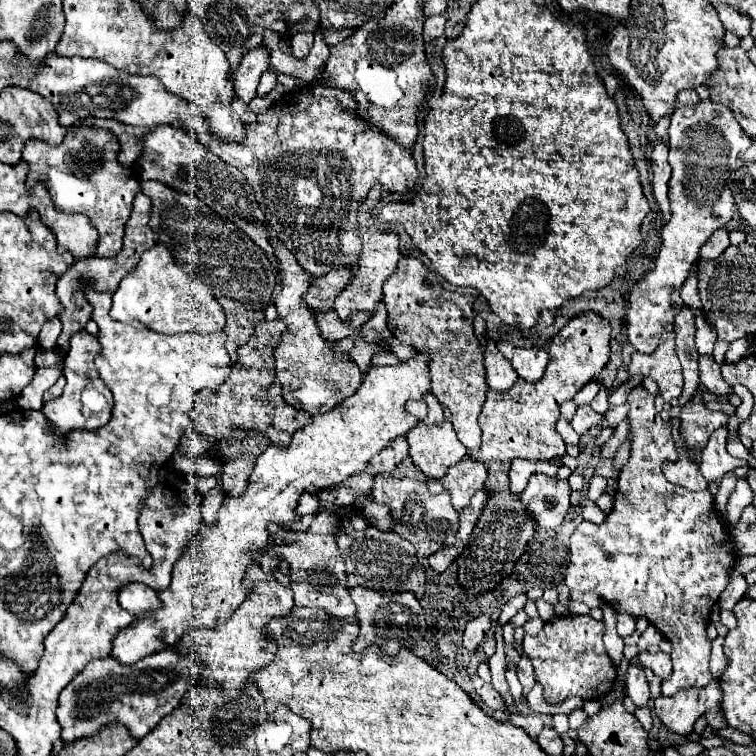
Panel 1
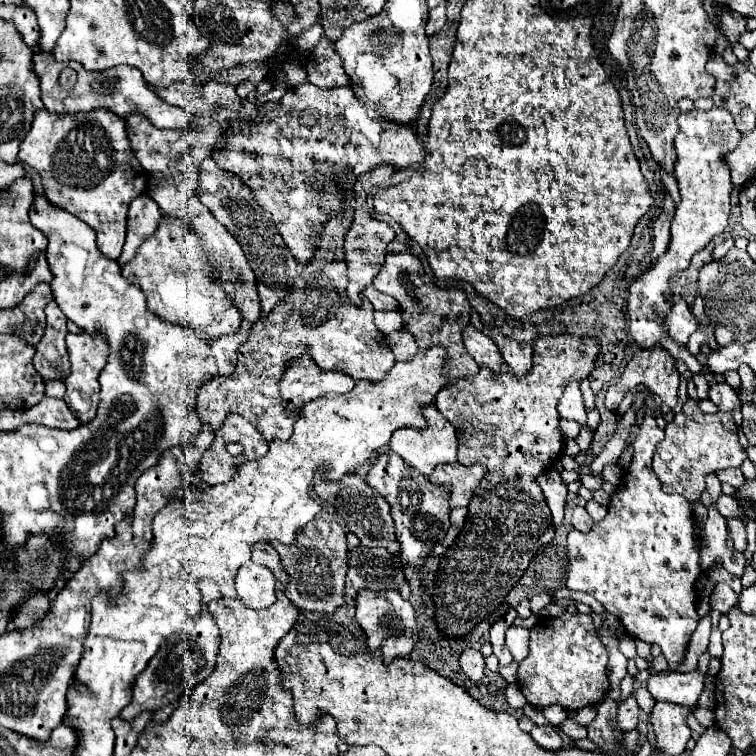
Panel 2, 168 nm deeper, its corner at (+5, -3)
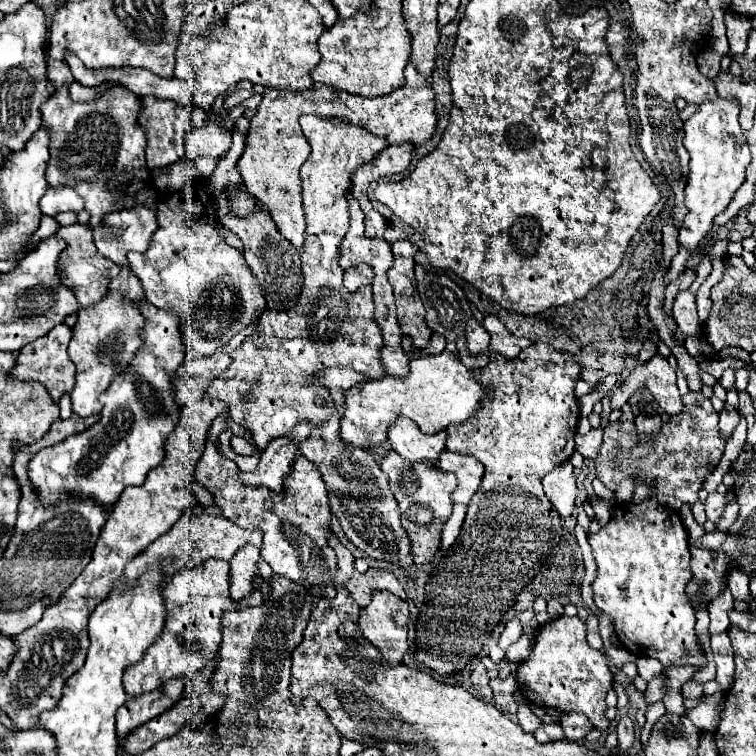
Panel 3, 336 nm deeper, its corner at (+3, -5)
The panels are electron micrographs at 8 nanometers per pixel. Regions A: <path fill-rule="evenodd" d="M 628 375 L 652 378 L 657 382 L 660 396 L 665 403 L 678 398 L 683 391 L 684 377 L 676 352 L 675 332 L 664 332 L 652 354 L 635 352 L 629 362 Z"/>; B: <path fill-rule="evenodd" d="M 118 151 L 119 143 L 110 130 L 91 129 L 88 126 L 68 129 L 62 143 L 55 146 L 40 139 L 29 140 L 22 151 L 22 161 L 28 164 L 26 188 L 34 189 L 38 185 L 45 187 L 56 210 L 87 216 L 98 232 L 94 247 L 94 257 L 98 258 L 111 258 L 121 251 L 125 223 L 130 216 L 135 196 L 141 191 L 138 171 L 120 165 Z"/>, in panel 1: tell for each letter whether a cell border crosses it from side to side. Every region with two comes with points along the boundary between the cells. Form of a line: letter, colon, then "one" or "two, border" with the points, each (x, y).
A: one
B: one

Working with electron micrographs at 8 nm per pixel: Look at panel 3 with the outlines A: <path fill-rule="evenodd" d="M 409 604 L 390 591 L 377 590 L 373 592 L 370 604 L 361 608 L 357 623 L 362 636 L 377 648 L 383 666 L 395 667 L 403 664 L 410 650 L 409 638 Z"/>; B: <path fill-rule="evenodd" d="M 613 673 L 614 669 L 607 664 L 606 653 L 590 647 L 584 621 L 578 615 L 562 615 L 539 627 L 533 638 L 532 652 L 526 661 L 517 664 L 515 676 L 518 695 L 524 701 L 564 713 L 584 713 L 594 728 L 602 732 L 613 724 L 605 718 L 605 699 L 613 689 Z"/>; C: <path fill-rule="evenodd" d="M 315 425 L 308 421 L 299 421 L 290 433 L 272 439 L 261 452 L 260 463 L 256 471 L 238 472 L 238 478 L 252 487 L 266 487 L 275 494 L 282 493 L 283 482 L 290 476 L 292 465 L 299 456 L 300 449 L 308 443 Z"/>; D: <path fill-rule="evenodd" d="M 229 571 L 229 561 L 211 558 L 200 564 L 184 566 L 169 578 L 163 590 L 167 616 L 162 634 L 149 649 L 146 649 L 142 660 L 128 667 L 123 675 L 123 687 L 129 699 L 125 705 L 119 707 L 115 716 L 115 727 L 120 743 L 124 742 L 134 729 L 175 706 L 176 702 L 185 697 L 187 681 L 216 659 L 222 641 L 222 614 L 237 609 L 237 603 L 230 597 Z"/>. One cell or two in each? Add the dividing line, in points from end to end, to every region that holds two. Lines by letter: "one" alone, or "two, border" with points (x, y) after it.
A: one
B: one
C: one
D: two, border (187, 680), (183, 677), (171, 678), (154, 690), (149, 690), (139, 696), (129, 698)

